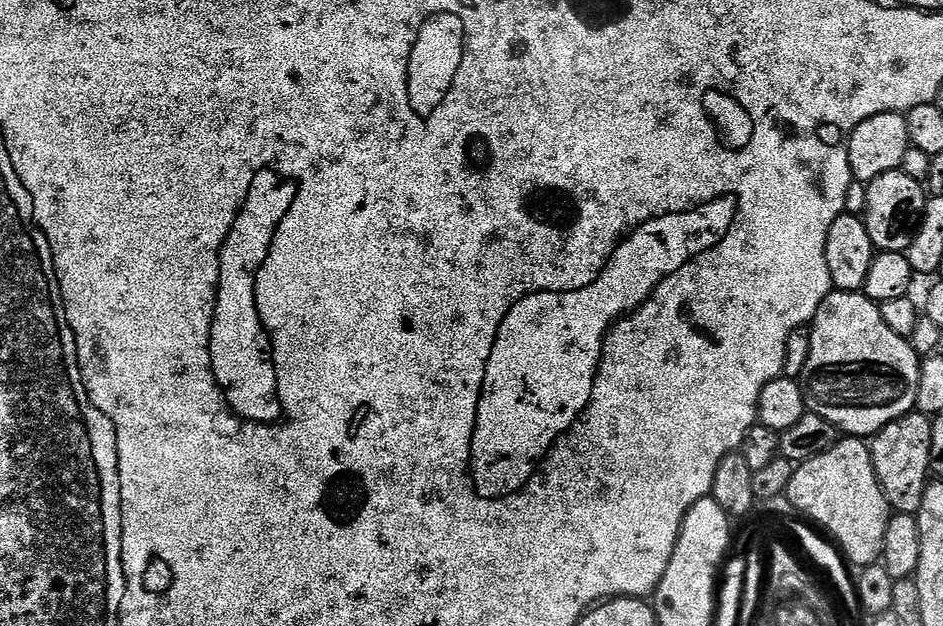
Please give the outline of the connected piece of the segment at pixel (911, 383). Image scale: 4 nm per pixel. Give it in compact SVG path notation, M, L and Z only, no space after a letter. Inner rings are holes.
M863 291L829 292L822 306L818 306L810 331L810 358L802 377L804 406L807 411L826 418L826 422L849 437L871 438L890 422L915 409L921 357L917 356L905 337L894 334L894 330L890 330L890 326L882 322L879 304L865 296Z

